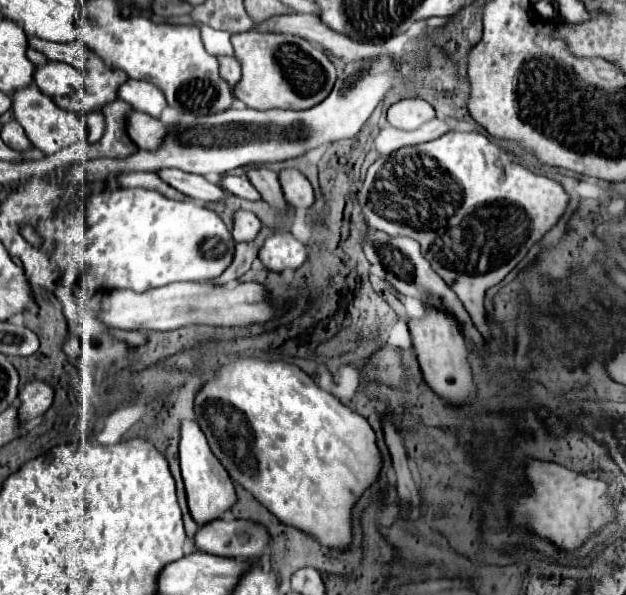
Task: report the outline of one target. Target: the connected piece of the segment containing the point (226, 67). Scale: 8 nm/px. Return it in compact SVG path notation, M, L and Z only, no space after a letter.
M218 55L216 59L220 63L220 73L222 73L222 77L226 81L230 81L230 87L234 83L238 83L238 77L240 77L240 61L234 55Z

